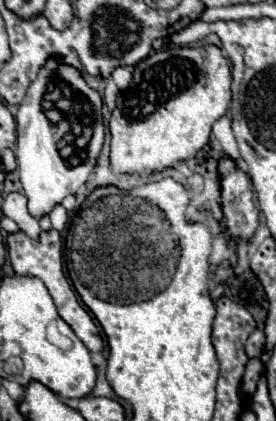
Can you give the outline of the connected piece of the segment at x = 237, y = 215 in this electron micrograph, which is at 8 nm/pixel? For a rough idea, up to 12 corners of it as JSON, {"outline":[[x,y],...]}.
{"outline":[[218,160],[226,232],[250,242],[260,226],[250,178]]}

